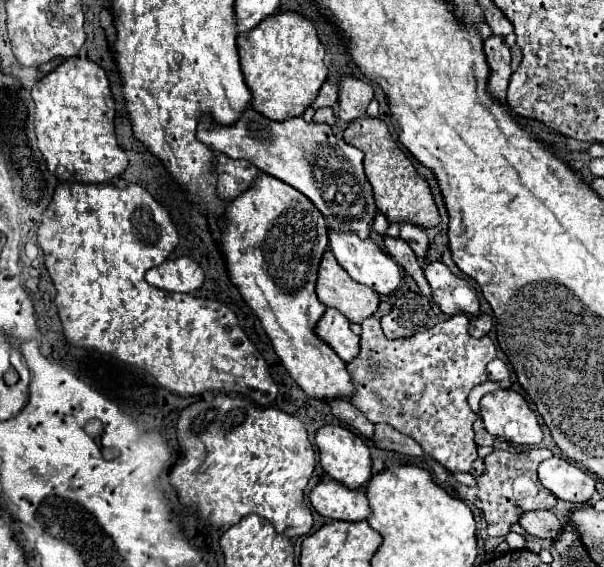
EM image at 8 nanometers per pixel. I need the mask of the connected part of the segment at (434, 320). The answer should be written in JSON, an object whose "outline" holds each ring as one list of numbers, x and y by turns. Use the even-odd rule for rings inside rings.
{"outline":[[405,292,397,298,391,314,381,318,387,338,407,338,417,332,429,330,443,322,443,314,435,314,429,300,417,292]]}

